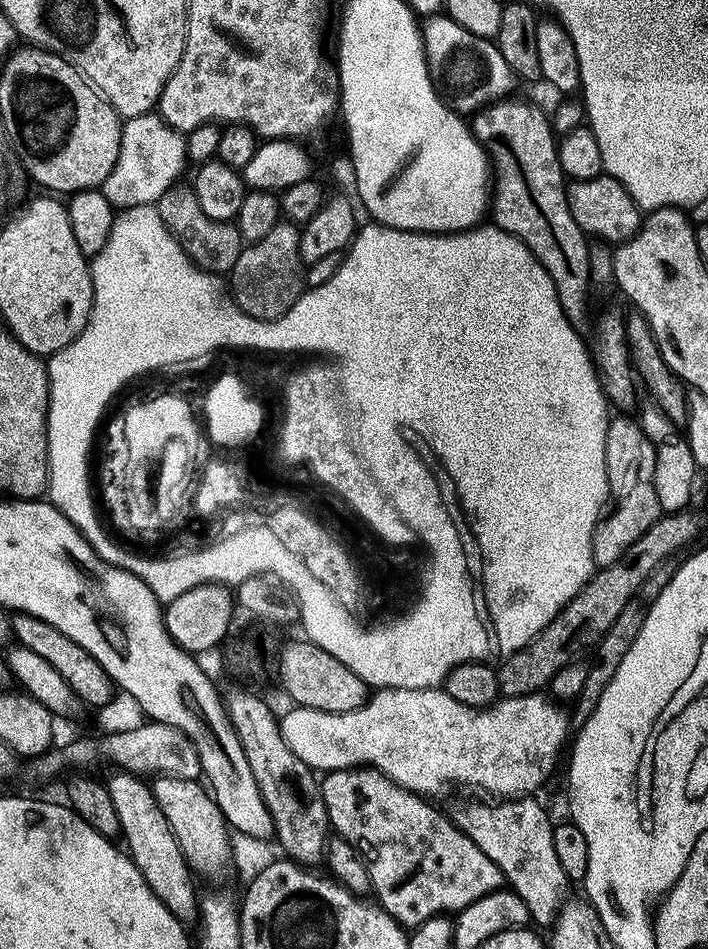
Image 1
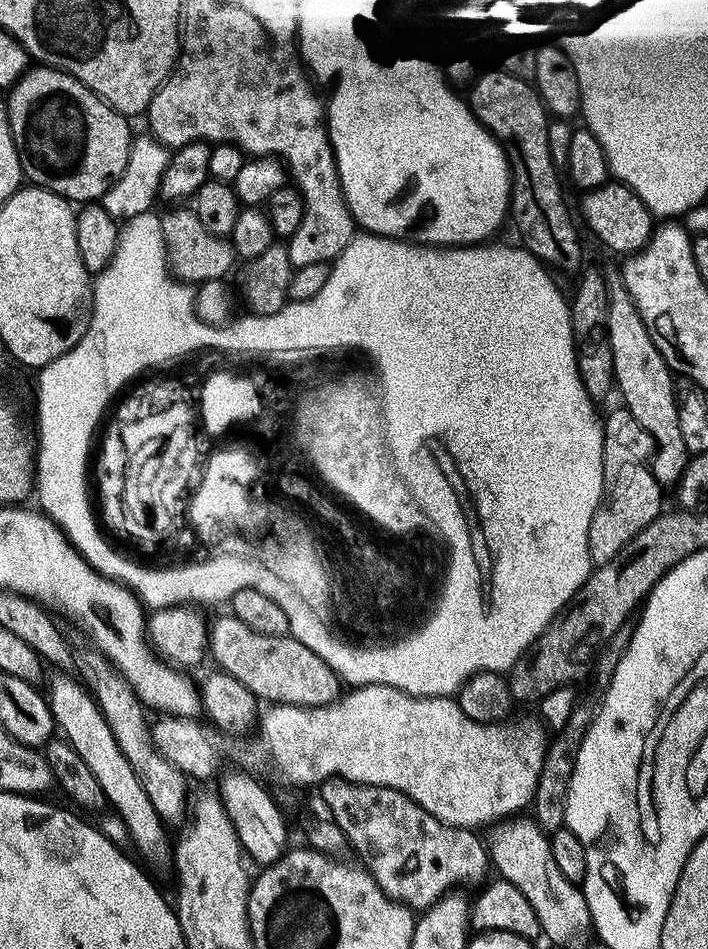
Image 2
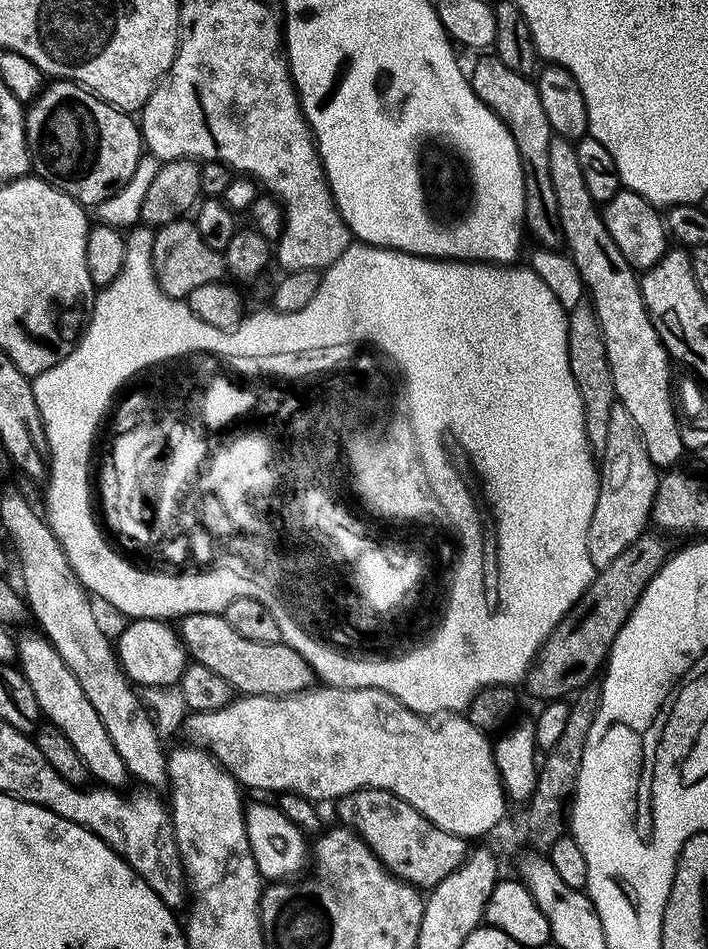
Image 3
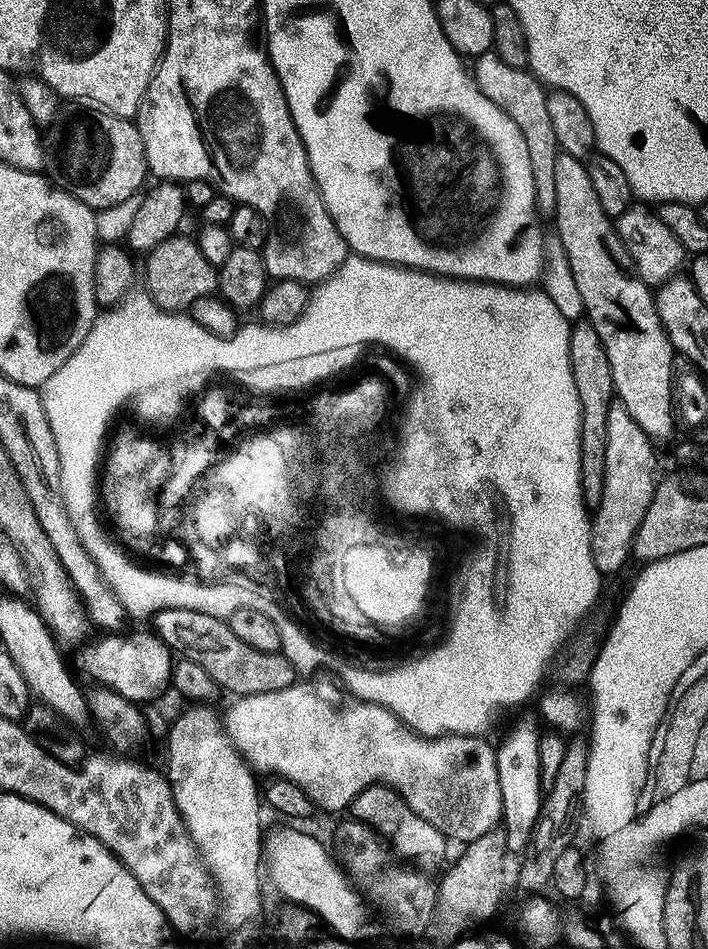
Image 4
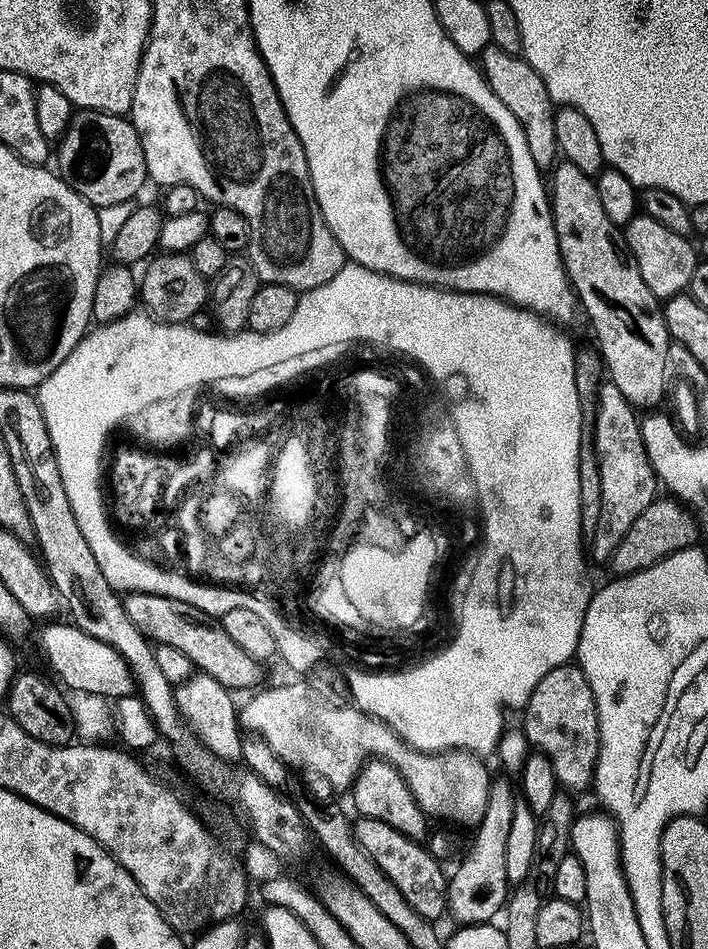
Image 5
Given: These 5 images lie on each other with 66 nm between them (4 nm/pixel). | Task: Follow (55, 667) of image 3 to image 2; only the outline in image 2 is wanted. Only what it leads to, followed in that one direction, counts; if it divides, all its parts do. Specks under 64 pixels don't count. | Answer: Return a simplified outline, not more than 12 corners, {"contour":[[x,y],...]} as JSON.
{"contour":[[56,674],[52,723],[102,785],[127,839],[169,863],[170,836],[91,692]]}

